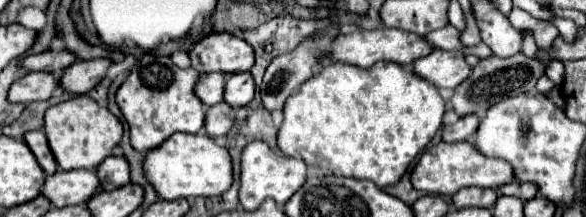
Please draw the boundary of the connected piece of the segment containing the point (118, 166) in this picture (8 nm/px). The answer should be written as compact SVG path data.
M115 153L97 167L97 177L101 181L103 191L119 189L129 183L129 163L125 161L123 155Z

